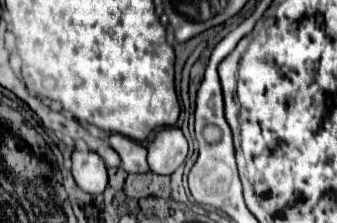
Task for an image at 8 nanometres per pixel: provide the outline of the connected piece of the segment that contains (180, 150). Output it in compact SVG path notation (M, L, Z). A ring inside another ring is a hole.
M177 127L159 129L147 151L151 171L159 175L171 175L187 157L187 139Z

